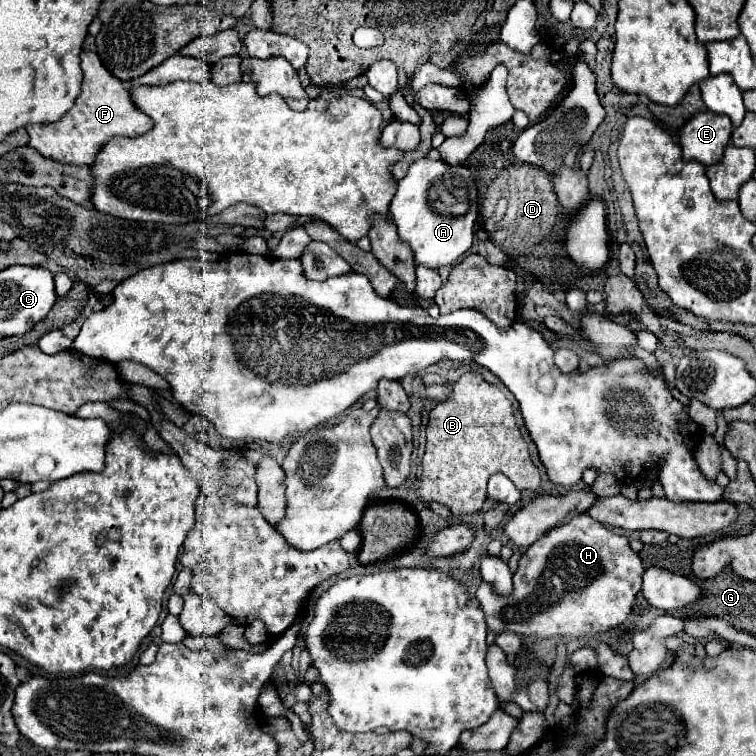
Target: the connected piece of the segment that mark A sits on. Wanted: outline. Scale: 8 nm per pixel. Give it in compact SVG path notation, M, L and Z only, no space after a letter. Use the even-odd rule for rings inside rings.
M420 159L416 163L412 163L406 177L398 181L396 195L390 203L390 215L392 215L394 225L398 227L400 239L412 247L412 251L416 255L416 263L432 267L432 269L440 269L440 265L456 263L458 257L462 257L472 247L474 223L478 219L478 191L476 191L472 171L464 165L448 165L442 159L436 159L436 161L434 159ZM432 189L448 189L448 199L446 199L448 209L436 209L440 205L438 203L440 199L438 199L438 195L434 197Z

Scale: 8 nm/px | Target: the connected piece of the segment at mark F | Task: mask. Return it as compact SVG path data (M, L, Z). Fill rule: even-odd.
M84 51L84 81L82 93L76 99L74 107L52 125L28 125L26 131L30 135L30 147L36 149L42 157L54 159L58 163L70 165L92 165L96 163L96 155L112 137L136 137L152 129L152 119L142 113L130 99L130 89L120 79L112 77L108 69L100 63L96 53Z

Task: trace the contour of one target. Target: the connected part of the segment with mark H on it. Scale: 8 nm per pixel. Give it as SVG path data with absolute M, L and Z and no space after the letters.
M576 515L572 521L568 521L566 525L560 525L560 527L554 527L552 531L544 533L544 537L540 537L540 541L536 541L518 561L518 569L514 573L514 593L510 597L500 597L496 593L492 593L490 589L486 593L480 593L480 587L476 591L476 599L486 615L486 623L488 623L488 629L490 631L496 631L496 633L502 633L502 631L512 631L512 633L518 633L518 635L538 635L538 637L552 637L552 635L562 635L562 637L594 637L598 633L604 633L604 631L612 631L616 627L620 627L630 611L632 611L632 603L634 603L634 597L636 593L640 591L642 587L642 575L644 575L644 567L642 567L642 559L638 557L638 553L634 553L630 549L630 543L626 537L614 533L612 529L600 525L598 521L594 521L590 515Z

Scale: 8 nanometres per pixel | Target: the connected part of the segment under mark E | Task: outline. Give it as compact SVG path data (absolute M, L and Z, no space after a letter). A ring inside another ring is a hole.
M702 111L696 113L680 131L680 147L686 161L698 161L704 167L720 161L724 147L730 143L730 117Z

